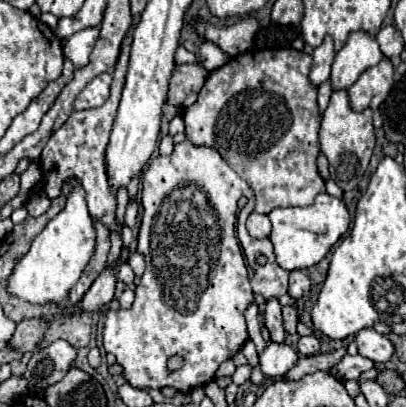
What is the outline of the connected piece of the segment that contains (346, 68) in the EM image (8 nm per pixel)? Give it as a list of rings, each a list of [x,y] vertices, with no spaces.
[[[352,32],[342,46],[342,50],[336,52],[334,64],[332,64],[332,88],[348,88],[356,82],[356,78],[376,66],[382,60],[382,52],[378,48],[378,42],[368,32]]]

